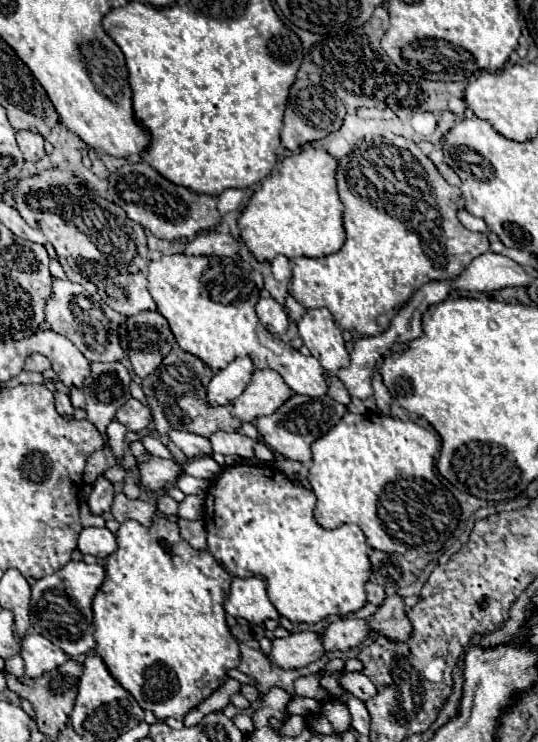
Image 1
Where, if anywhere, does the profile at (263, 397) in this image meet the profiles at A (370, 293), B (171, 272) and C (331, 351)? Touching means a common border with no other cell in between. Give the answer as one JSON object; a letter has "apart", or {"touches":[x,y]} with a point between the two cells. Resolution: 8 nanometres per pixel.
{"A":"apart","B":{"touches":[279,375]},"C":"apart"}

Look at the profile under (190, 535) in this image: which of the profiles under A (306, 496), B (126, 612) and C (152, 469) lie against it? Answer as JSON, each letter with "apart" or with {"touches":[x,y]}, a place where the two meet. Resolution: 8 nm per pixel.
{"A":{"touches":[206,532]},"B":{"touches":[185,539]},"C":"apart"}

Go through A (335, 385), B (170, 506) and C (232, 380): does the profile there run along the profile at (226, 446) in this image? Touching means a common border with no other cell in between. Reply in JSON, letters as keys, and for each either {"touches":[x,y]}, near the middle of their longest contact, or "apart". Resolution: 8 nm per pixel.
{"A":"apart","B":"apart","C":"apart"}

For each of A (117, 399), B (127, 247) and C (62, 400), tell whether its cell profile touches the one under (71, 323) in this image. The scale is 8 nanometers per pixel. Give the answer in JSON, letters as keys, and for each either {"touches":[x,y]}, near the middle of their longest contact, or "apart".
{"A":{"touches":[107,361]},"B":{"touches":[74,282]},"C":"apart"}

